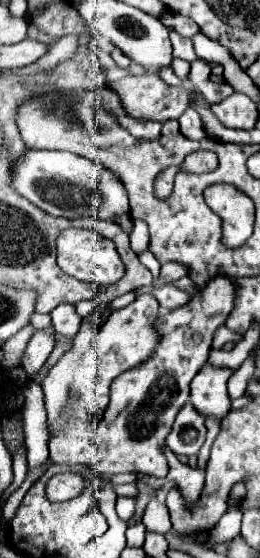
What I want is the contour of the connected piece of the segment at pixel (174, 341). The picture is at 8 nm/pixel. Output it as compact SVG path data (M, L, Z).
M218 276L182 308L172 310L170 314L160 314L156 328L162 340L156 354L112 382L108 410L96 426L78 418L62 434L52 436L50 460L68 466L86 464L108 476L116 472L136 472L164 478L168 474L164 456L166 436L172 430L176 414L188 402L192 378L210 356L216 328L222 326L226 316L234 310L234 292L236 282L228 276Z

